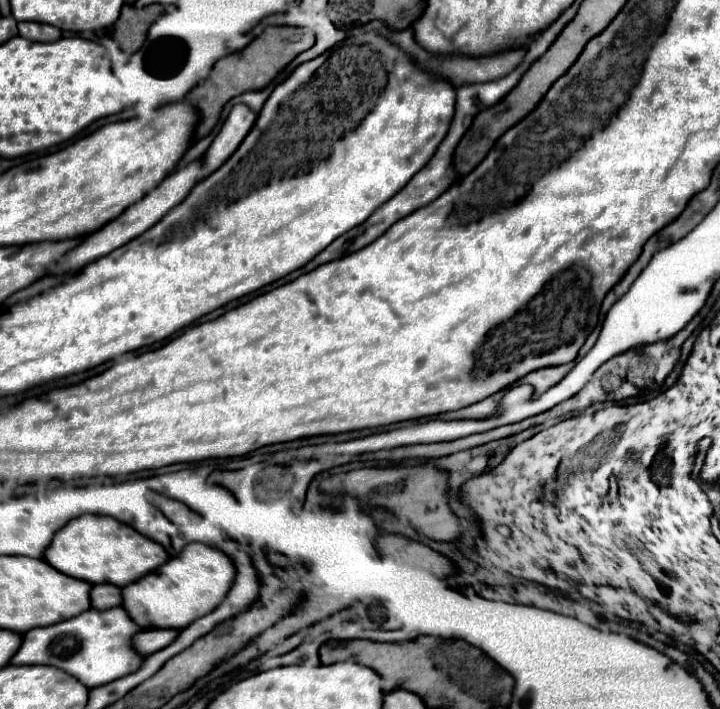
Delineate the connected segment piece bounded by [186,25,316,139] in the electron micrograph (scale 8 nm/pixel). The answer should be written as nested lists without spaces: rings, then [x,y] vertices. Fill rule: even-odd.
[[[266,27],[266,31],[256,37],[250,45],[246,45],[244,49],[236,51],[236,53],[230,53],[230,55],[224,55],[222,59],[216,61],[216,65],[212,67],[212,73],[208,75],[208,79],[204,79],[204,83],[200,83],[192,93],[188,93],[188,101],[196,103],[200,115],[202,115],[202,121],[198,125],[198,131],[196,131],[196,139],[200,137],[206,137],[214,125],[218,123],[220,119],[220,111],[224,107],[224,103],[228,103],[234,95],[240,95],[244,91],[250,91],[250,89],[262,89],[266,87],[280,69],[284,69],[298,53],[310,49],[314,45],[316,37],[310,29],[304,29],[304,27]]]

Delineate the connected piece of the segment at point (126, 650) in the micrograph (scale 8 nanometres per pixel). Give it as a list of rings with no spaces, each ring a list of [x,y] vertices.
[[[114,607],[108,611],[88,609],[68,621],[34,627],[24,633],[24,641],[16,655],[10,659],[12,665],[52,665],[68,671],[74,679],[80,679],[88,689],[110,683],[112,679],[120,679],[140,667],[142,657],[132,651],[132,635],[140,631],[136,623],[128,617],[122,607]]]

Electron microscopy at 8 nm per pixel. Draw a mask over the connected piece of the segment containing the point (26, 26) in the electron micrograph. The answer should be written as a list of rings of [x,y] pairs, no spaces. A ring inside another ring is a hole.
[[[18,23],[20,37],[30,41],[56,41],[62,37],[60,29],[48,27],[46,23]]]

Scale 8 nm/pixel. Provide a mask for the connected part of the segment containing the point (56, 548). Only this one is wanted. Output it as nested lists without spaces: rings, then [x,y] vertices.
[[[82,515],[72,519],[54,535],[48,551],[44,551],[44,561],[54,569],[64,571],[64,575],[88,581],[92,585],[112,583],[116,587],[124,587],[148,575],[148,571],[156,571],[156,567],[168,561],[168,555],[162,545],[146,539],[136,529],[112,517]]]

